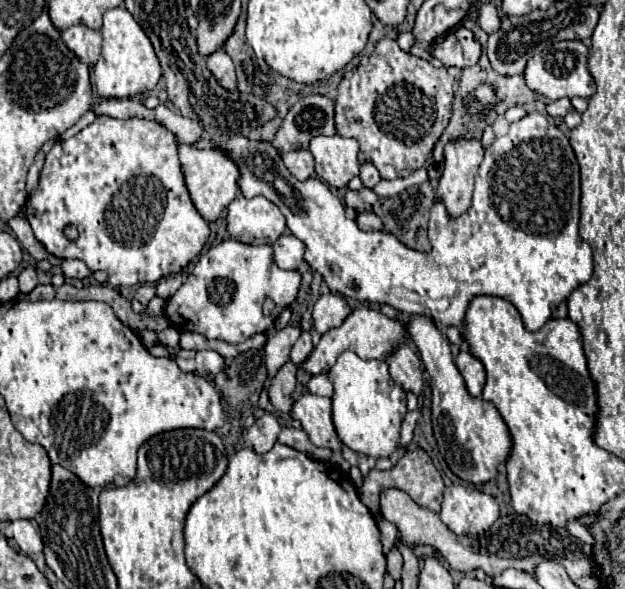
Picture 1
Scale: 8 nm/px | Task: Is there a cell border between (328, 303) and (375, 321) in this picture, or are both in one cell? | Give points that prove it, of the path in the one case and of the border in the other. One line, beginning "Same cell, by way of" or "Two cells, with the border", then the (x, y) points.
Two cells, with the border (322, 335), (331, 330), (331, 328), (341, 326), (345, 318), (352, 312), (353, 307)

